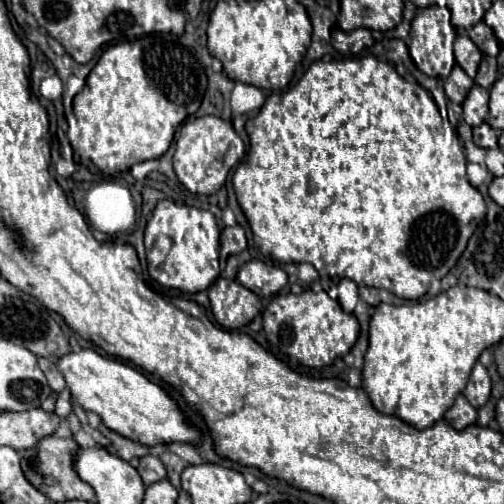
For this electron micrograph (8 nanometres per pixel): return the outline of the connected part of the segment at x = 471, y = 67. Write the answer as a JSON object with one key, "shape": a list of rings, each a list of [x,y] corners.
{"shape":[[[460,35],[456,39],[454,57],[456,57],[456,63],[474,79],[474,75],[478,71],[478,63],[482,61],[482,53],[478,51],[478,47],[466,35]]]}

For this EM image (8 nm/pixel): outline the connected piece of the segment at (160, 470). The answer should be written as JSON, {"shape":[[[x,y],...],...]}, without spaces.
{"shape":[[[144,455],[144,457],[140,457],[138,473],[140,473],[144,485],[156,483],[156,481],[160,481],[160,479],[166,477],[166,469],[164,469],[164,465],[162,465],[160,459],[154,457],[154,455]]]}

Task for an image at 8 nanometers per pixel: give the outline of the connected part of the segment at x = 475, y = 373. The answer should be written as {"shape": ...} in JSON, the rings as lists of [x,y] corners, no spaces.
{"shape":[[[482,363],[474,365],[470,381],[464,389],[464,395],[470,401],[470,405],[476,409],[480,409],[488,401],[488,397],[490,397],[490,375]]]}

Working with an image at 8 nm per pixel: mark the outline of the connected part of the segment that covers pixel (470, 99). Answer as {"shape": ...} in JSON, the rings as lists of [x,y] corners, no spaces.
{"shape":[[[474,85],[462,107],[464,107],[464,121],[470,127],[482,125],[484,117],[488,115],[488,91],[484,87]]]}

